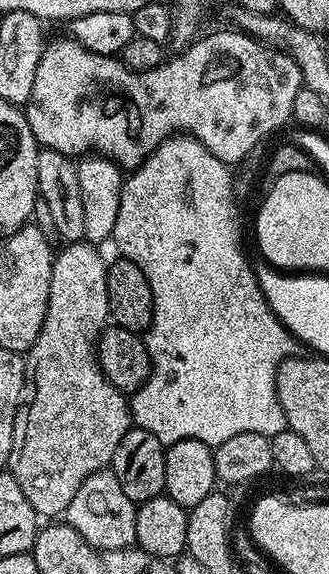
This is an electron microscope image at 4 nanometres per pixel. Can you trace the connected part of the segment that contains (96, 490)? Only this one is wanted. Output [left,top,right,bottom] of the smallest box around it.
[64,470,138,552]

